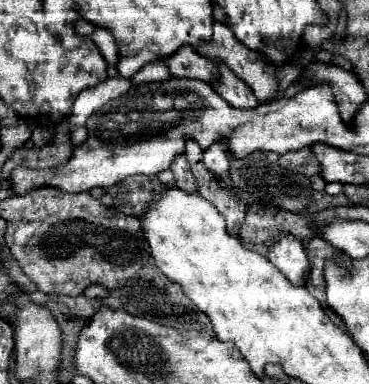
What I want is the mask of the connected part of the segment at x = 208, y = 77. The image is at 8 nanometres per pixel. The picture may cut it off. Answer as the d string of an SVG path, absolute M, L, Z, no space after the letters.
M192 47L178 49L170 59L166 59L166 65L168 65L172 77L200 79L206 83L214 83L220 79L218 65L214 65L206 57L198 55Z

